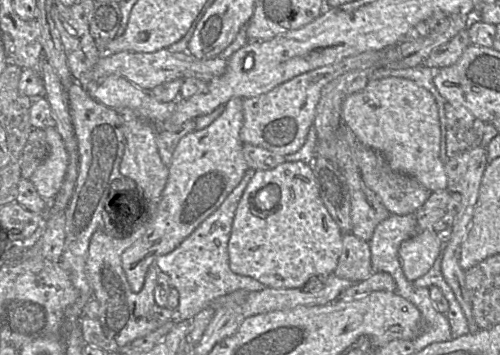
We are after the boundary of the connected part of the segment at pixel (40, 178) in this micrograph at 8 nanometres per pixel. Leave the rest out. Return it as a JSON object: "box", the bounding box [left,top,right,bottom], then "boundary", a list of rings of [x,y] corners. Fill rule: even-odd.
{"box":[30,126,69,201],"boundary":[[[54,126],[47,127],[44,132],[49,152],[30,177],[30,181],[41,197],[47,201],[52,201],[65,179],[69,154],[61,135]]]}

